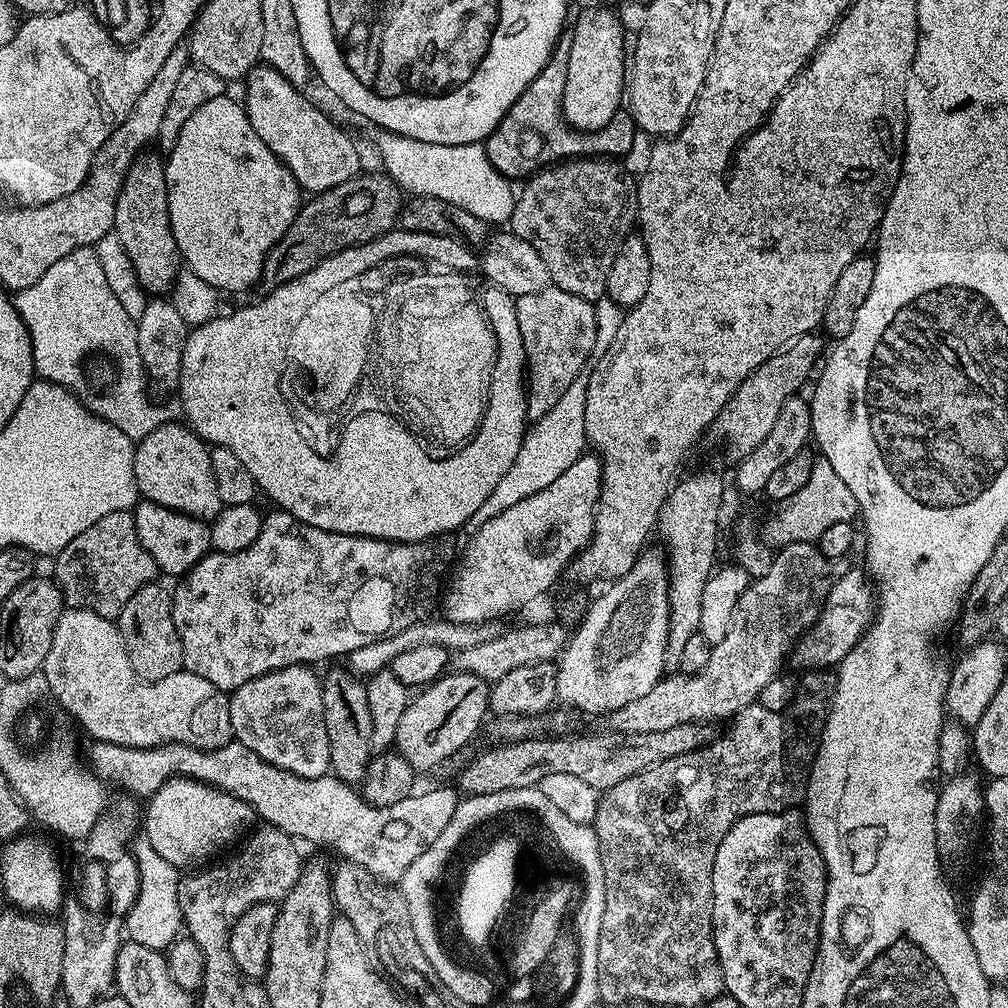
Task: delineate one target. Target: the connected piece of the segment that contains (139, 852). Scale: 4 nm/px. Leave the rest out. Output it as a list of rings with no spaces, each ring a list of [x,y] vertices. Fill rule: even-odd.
[[[143,834],[135,837],[134,855],[136,865],[140,871],[140,889],[138,890],[138,898],[126,917],[126,936],[131,943],[164,950],[182,932],[182,909],[178,902],[178,886],[180,885],[181,873],[170,862],[166,862],[166,858],[160,857],[158,850],[154,850],[154,846],[150,846],[147,836]]]

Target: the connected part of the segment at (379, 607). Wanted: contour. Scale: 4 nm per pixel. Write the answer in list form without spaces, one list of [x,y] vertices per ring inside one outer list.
[[[272,510],[265,515],[260,522],[258,538],[246,550],[238,550],[234,554],[211,551],[199,560],[196,565],[182,577],[179,577],[177,588],[171,589],[172,613],[174,614],[174,626],[178,630],[178,638],[182,642],[182,654],[184,655],[184,668],[189,672],[198,674],[198,678],[206,678],[206,682],[214,682],[226,693],[233,693],[246,682],[258,678],[267,672],[273,672],[279,668],[285,668],[291,664],[307,664],[316,666],[319,660],[332,660],[335,656],[347,657],[349,652],[358,650],[358,646],[370,646],[370,642],[378,642],[384,636],[393,636],[406,626],[418,624],[429,615],[432,607],[437,607],[438,597],[442,592],[442,581],[449,571],[452,560],[452,544],[448,536],[437,536],[434,540],[422,542],[394,542],[393,540],[375,540],[365,536],[351,536],[350,534],[338,534],[318,530],[318,526],[310,526],[289,512]]]

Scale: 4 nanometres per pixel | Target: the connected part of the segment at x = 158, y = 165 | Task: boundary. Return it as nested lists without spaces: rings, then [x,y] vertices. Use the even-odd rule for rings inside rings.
[[[152,150],[141,152],[130,166],[130,170],[122,182],[118,202],[114,206],[112,226],[114,233],[122,244],[122,249],[126,250],[126,255],[130,258],[131,265],[134,266],[134,273],[137,275],[138,282],[149,297],[160,298],[171,293],[172,283],[176,280],[176,273],[181,271],[182,268],[182,257],[170,222],[170,198],[166,186],[166,174],[164,173],[165,161],[155,151],[153,152]]]

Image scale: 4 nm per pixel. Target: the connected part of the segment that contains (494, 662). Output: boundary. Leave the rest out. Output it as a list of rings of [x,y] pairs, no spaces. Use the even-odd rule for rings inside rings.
[[[558,622],[532,624],[510,630],[500,636],[490,636],[478,646],[451,655],[450,666],[456,672],[468,672],[492,684],[502,676],[524,665],[553,661],[567,644],[567,629]],[[496,636],[496,637],[495,637]]]

